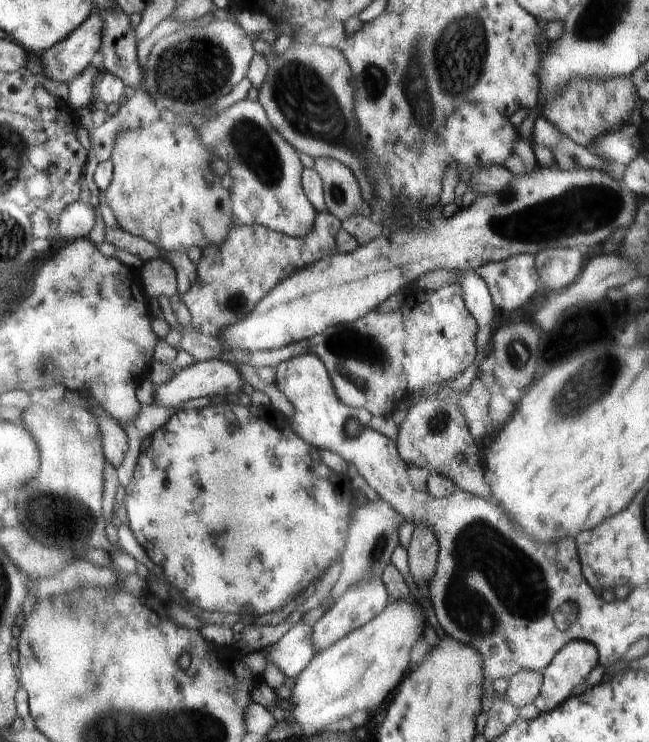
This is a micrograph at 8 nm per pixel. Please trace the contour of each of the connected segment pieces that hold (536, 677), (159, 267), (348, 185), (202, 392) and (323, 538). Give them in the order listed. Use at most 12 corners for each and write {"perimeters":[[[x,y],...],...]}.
{"perimeters":[[[520,671],[508,677],[504,696],[516,708],[534,703],[542,673]],[[164,254],[145,262],[140,276],[148,297],[177,294]],[[317,157],[323,198],[341,222],[372,215],[359,180],[335,159]],[[195,361],[155,386],[155,405],[239,396],[235,363]],[[176,412],[121,489],[196,606],[260,617],[357,504],[288,426]]]}

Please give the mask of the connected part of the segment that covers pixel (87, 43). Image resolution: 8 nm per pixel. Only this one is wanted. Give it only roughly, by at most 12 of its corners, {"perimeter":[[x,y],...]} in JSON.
{"perimeter":[[96,10],[71,38],[41,54],[45,76],[69,83],[103,44]]}

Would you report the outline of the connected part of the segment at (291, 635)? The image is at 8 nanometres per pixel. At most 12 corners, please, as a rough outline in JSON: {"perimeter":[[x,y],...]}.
{"perimeter":[[301,622],[268,649],[267,662],[298,678],[316,655]]}

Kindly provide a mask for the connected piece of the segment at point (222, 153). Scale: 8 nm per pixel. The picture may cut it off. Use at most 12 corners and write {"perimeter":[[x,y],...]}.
{"perimeter":[[260,102],[193,127],[228,162],[233,226],[299,238],[317,212],[302,156]]}

